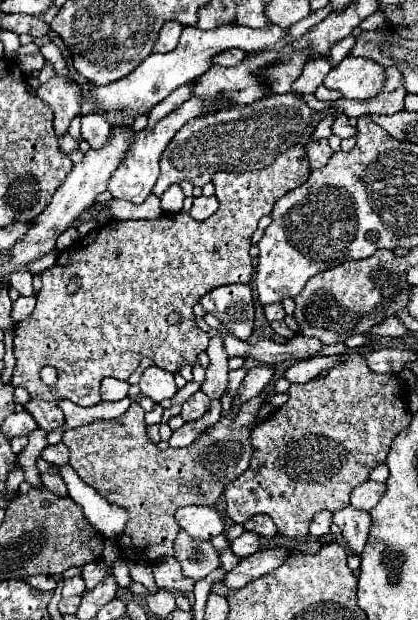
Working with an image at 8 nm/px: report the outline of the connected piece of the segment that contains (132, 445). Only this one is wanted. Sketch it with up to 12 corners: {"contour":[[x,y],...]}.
{"contour":[[265,393],[161,451],[131,403],[63,433],[77,475],[129,511],[121,555],[173,555],[183,505],[251,459]]}

